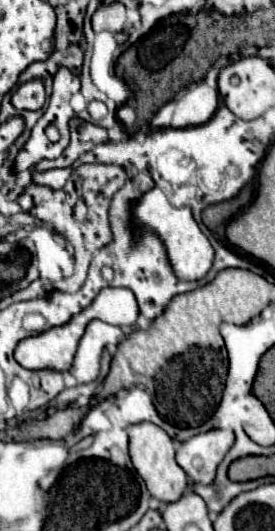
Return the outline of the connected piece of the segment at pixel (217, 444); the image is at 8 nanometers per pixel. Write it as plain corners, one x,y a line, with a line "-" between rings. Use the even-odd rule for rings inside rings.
212,429
190,437
176,451
176,463
196,481
208,485
214,481
216,467
232,447
234,437
228,429

